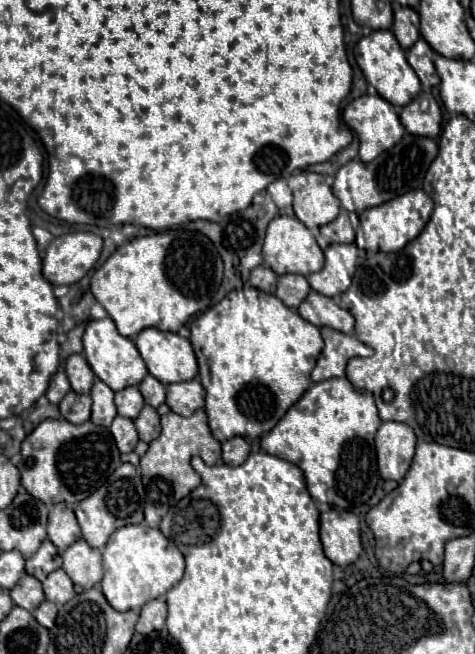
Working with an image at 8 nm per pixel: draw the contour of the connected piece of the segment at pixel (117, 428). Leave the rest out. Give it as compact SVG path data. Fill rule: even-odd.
M115 416L113 424L111 424L111 434L113 434L113 438L115 438L117 448L119 448L119 452L121 452L121 454L133 452L135 444L139 442L133 420L123 418L123 416Z

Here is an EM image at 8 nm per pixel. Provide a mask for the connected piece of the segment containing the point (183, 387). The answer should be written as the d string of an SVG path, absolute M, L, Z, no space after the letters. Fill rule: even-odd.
M197 380L167 386L167 404L181 416L191 416L205 404L205 390Z

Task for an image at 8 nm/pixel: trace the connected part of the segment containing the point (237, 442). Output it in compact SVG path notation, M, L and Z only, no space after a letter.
M235 436L223 442L223 462L229 466L239 466L249 456L249 440L243 436Z

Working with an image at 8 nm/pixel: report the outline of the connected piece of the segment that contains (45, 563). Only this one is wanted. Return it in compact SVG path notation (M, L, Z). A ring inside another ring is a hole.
M49 540L41 544L41 548L27 560L27 566L25 566L27 574L35 576L37 580L47 578L47 574L57 568L61 568L61 554Z

